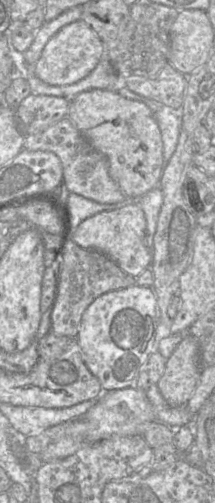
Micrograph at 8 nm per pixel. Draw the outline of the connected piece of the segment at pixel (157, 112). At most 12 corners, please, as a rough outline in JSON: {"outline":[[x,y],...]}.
{"outline":[[126,87],[114,91],[150,108],[161,132],[167,163],[182,130],[181,110],[138,95]]}

